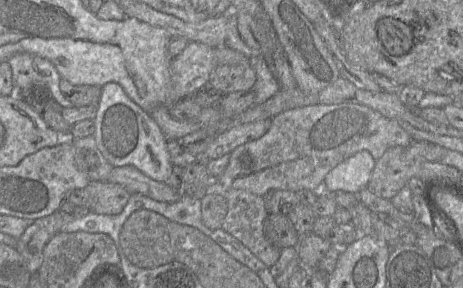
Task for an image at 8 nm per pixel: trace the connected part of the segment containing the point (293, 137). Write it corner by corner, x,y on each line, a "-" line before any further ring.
362,104
294,108
271,118
263,136
236,147
217,182
224,190
239,189
262,197
271,190
318,192
326,175
357,152
368,151
377,161
390,147
407,147
411,141
396,121

